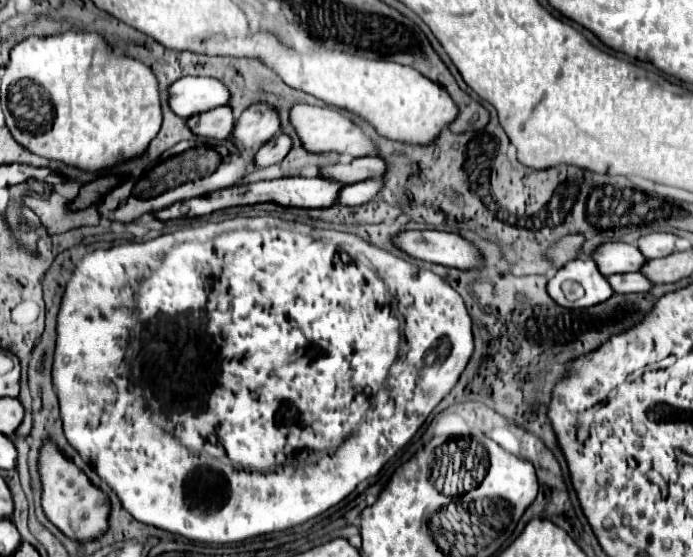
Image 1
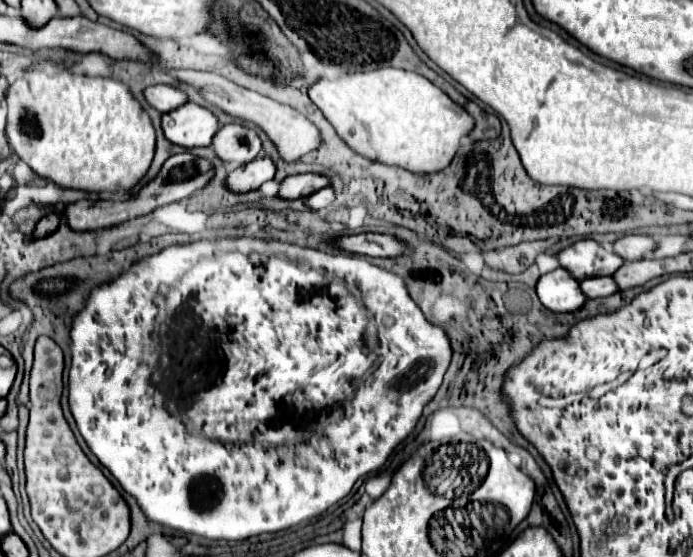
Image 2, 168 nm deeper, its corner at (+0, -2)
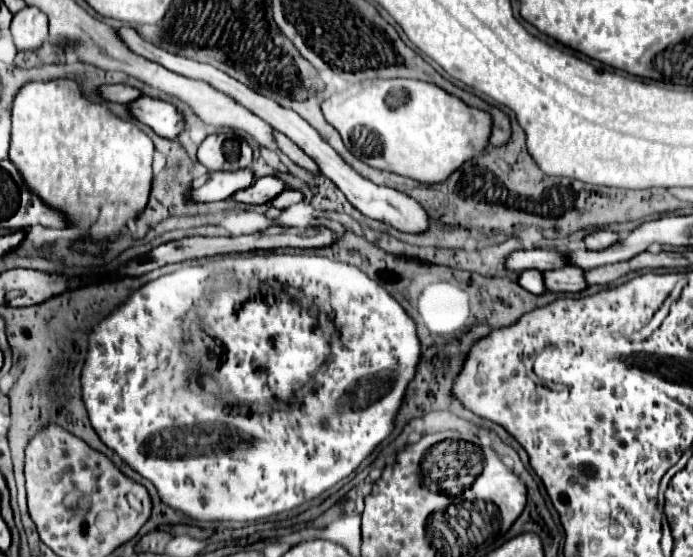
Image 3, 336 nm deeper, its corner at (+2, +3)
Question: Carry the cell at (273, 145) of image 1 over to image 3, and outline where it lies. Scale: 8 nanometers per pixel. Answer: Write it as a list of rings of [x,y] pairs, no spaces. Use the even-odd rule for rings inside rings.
[[[243,168],[235,172],[207,172],[193,180],[191,188],[191,200],[197,202],[215,202],[215,200],[227,200],[235,192],[245,190],[253,184],[253,170]]]

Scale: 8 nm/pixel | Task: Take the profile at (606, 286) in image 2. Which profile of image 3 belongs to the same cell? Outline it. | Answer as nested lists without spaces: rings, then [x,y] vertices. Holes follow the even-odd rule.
[[[567,266],[565,270],[551,270],[545,272],[545,280],[551,292],[581,292],[587,288],[585,280],[585,270]]]

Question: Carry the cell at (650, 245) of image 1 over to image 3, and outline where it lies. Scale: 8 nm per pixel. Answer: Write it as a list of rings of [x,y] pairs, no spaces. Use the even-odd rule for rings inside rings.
[[[599,230],[599,232],[593,232],[585,238],[585,244],[589,250],[605,250],[609,246],[613,246],[615,242],[619,240],[619,234],[617,232],[611,232],[611,230]]]

